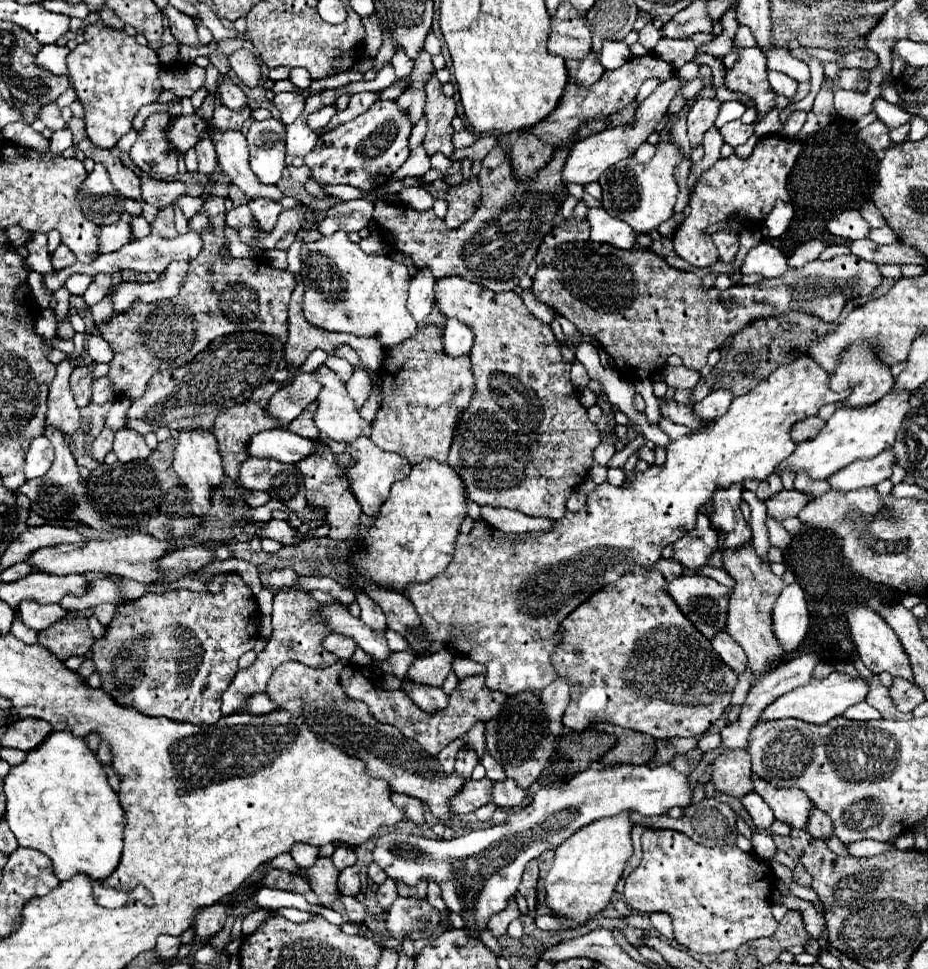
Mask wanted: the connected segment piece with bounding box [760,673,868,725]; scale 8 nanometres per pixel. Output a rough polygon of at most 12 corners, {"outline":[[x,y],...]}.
{"outline":[[832,673],[778,697],[760,715],[828,723],[868,695],[862,677]]}

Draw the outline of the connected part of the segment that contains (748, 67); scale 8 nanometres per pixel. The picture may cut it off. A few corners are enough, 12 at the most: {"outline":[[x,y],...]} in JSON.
{"outline":[[740,51],[724,87],[752,97],[760,117],[778,95],[768,83],[766,57]]}

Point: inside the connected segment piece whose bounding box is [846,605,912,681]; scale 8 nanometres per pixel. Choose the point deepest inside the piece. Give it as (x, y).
(877, 644)

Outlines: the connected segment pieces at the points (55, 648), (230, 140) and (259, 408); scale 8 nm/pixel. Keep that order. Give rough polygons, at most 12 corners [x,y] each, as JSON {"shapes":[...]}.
{"shapes":[[[70,615],[38,633],[58,659],[94,643],[86,617]],[[210,127],[220,169],[248,197],[282,199],[248,163],[246,135]],[[266,383],[226,409],[214,437],[230,481],[238,481],[246,441],[278,427],[270,397],[288,383]]]}

